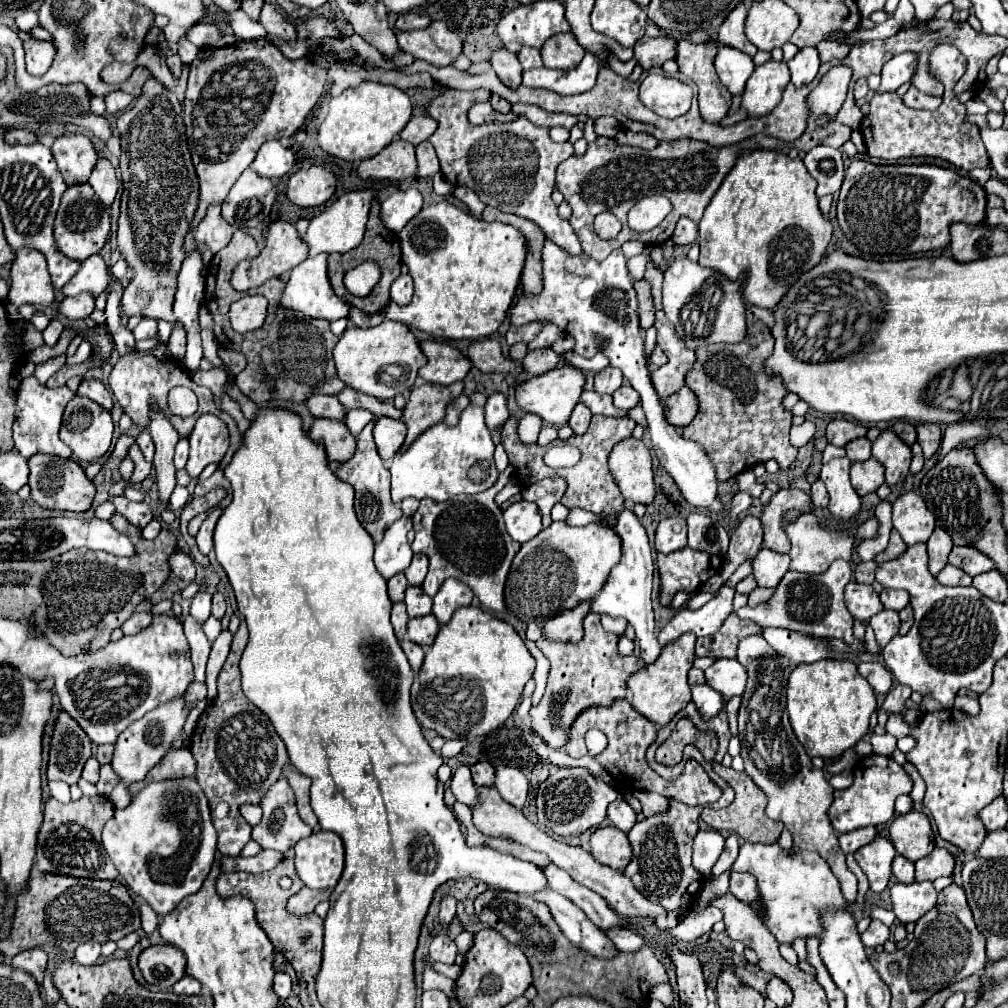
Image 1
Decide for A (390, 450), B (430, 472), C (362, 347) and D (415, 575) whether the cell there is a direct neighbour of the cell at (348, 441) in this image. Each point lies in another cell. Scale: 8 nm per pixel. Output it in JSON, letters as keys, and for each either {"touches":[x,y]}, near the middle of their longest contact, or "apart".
{"A":"apart","B":"apart","C":"apart","D":"apart"}

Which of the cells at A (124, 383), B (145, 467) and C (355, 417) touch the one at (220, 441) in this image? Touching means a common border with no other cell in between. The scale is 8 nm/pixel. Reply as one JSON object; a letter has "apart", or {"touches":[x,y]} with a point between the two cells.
{"A":{"touches":[222,421]},"B":"apart","C":"apart"}

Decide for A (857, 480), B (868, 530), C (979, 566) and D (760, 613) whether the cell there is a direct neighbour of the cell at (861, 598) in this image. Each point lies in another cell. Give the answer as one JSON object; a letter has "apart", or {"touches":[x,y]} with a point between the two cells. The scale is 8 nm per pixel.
{"A":"apart","B":"apart","C":"apart","D":{"touches":[844,602]}}

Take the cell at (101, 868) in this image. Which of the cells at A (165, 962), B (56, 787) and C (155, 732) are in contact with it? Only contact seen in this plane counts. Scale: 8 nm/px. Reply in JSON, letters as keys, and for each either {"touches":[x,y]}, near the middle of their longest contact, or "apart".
{"A":"apart","B":{"touches":[60,801]},"C":{"touches":[111,802]}}

